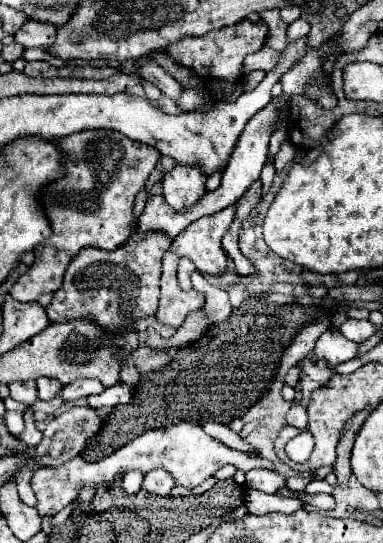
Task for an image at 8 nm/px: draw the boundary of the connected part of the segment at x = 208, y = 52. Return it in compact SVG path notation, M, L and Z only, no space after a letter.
M240 22L238 26L228 26L220 28L216 32L204 34L204 36L194 36L194 38L182 38L174 46L170 46L168 56L172 56L178 64L192 68L196 74L202 78L214 78L214 80L226 80L234 82L242 78L242 62L246 54L258 52L264 46L268 28L264 24L254 24L254 22Z

